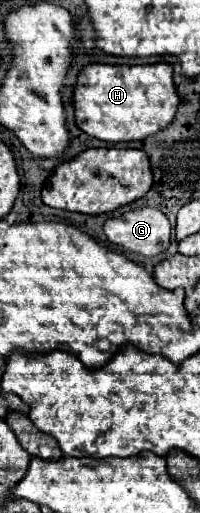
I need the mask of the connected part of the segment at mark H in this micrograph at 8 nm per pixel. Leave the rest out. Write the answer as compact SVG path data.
M167 62L145 66L89 64L75 88L77 126L105 142L145 140L173 122L179 104L181 98L173 80L173 66Z

